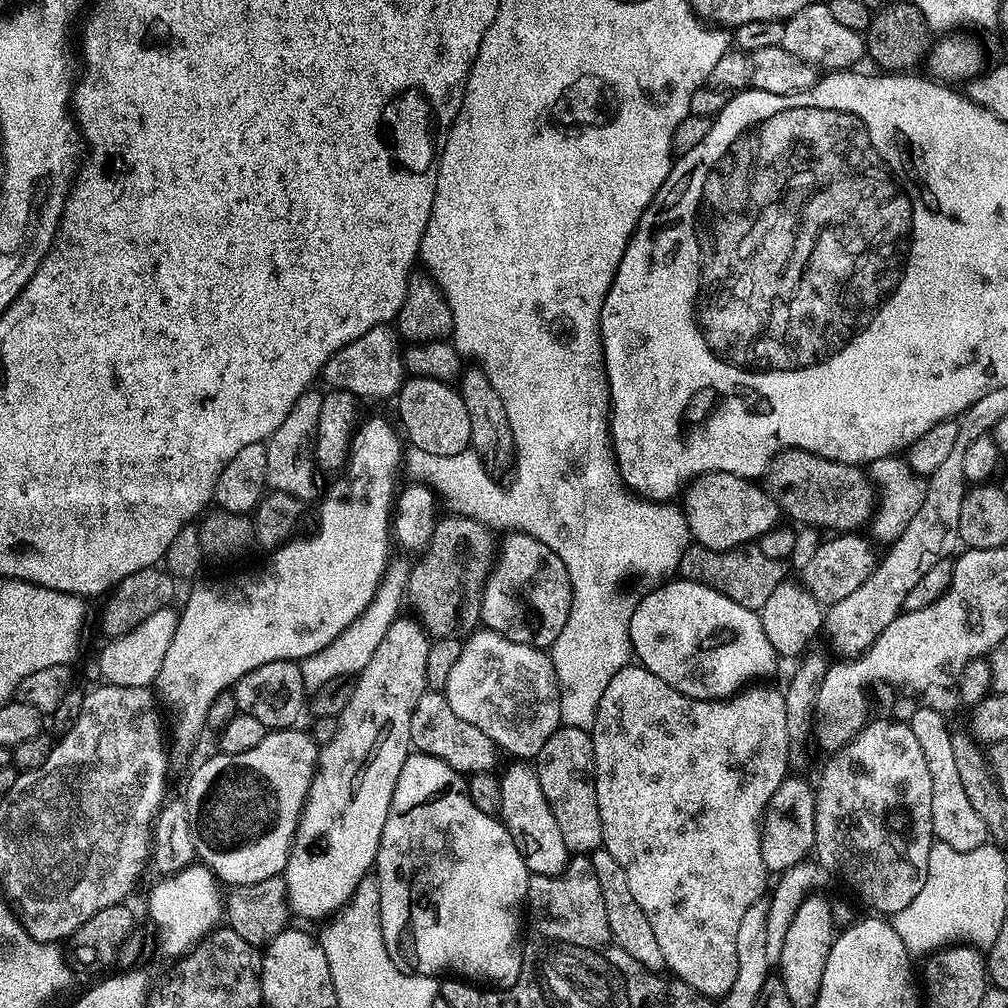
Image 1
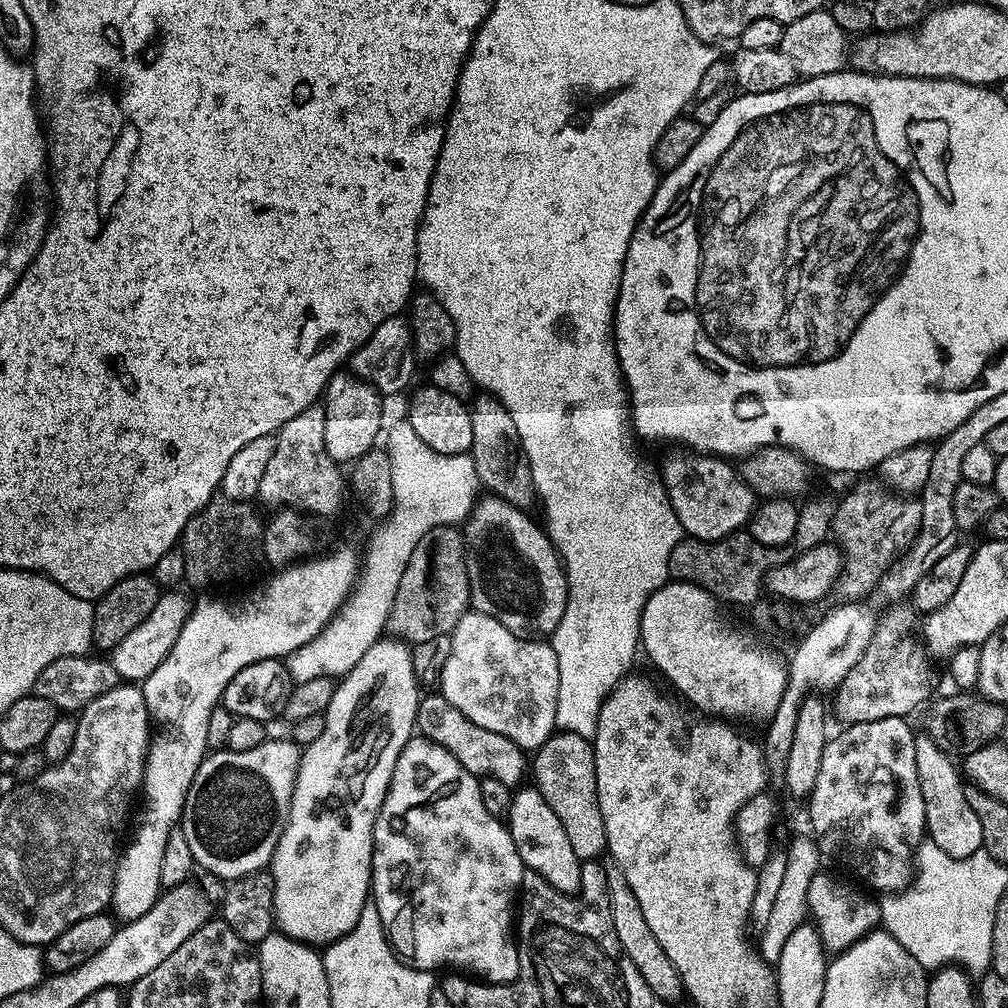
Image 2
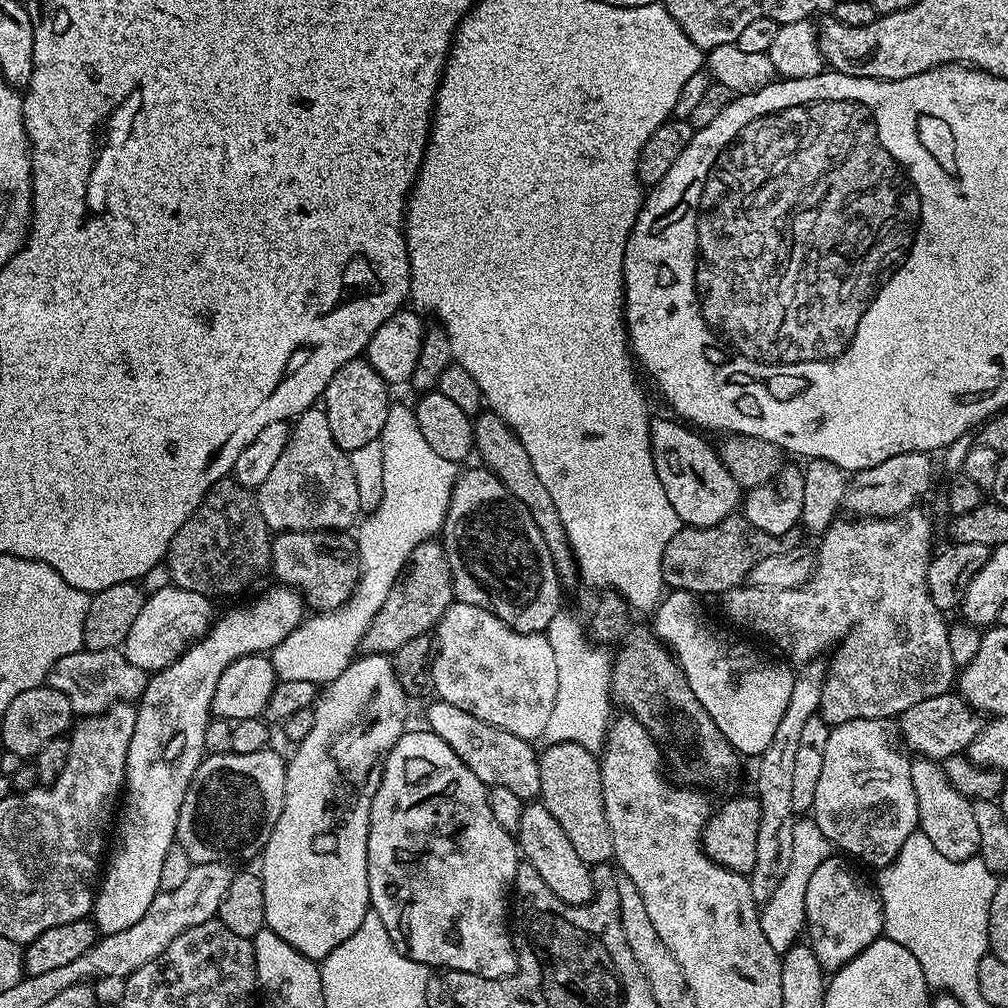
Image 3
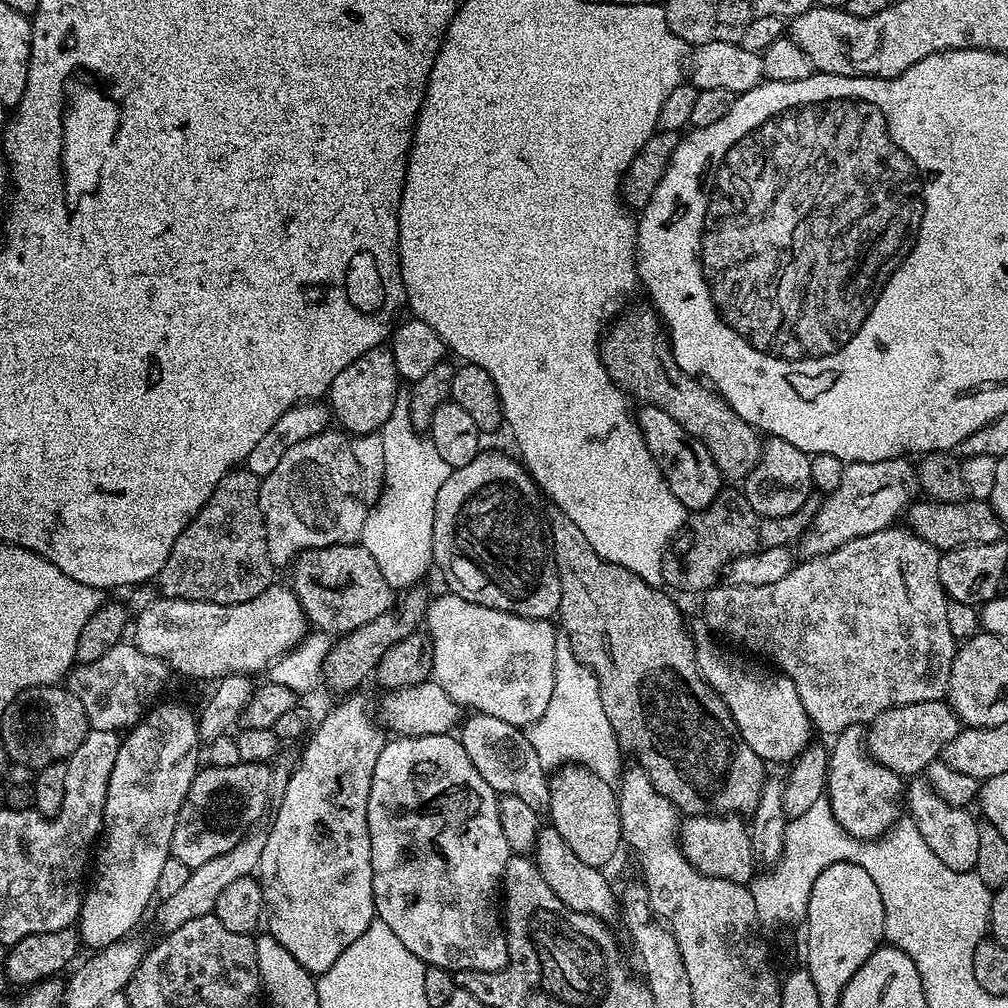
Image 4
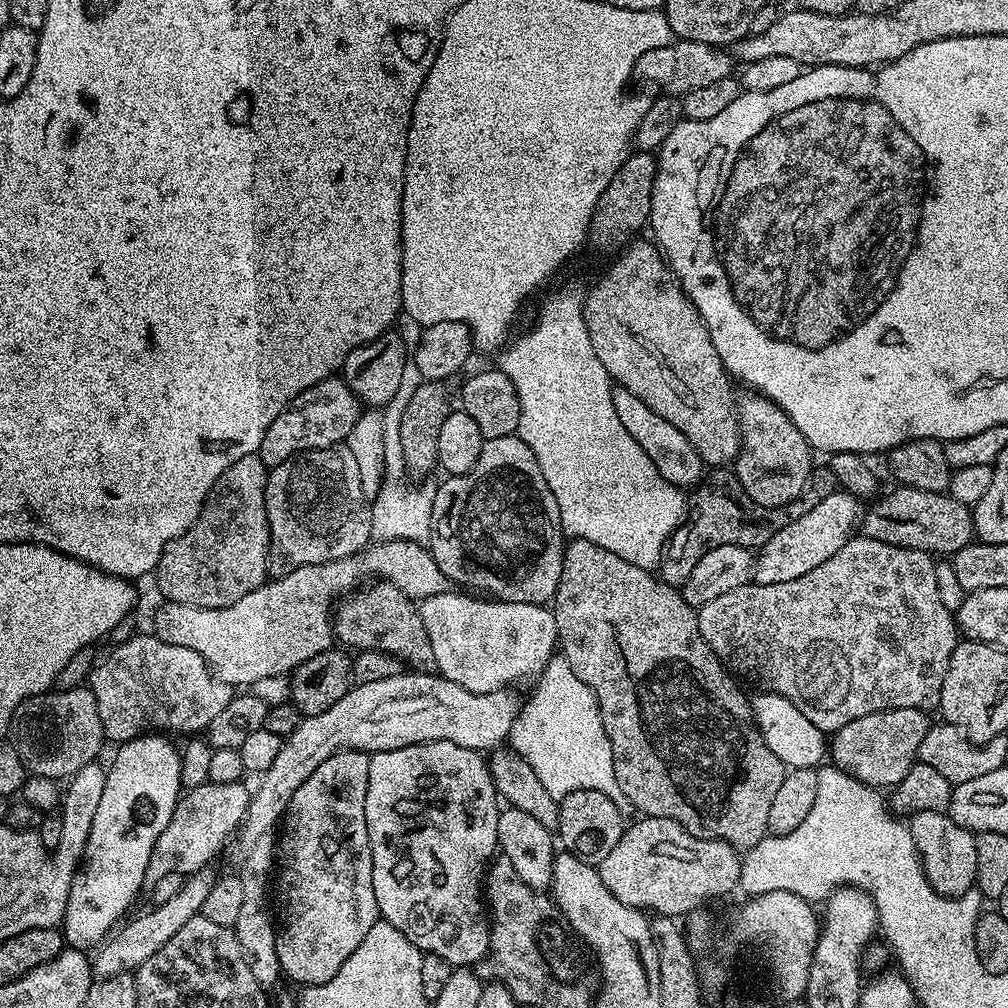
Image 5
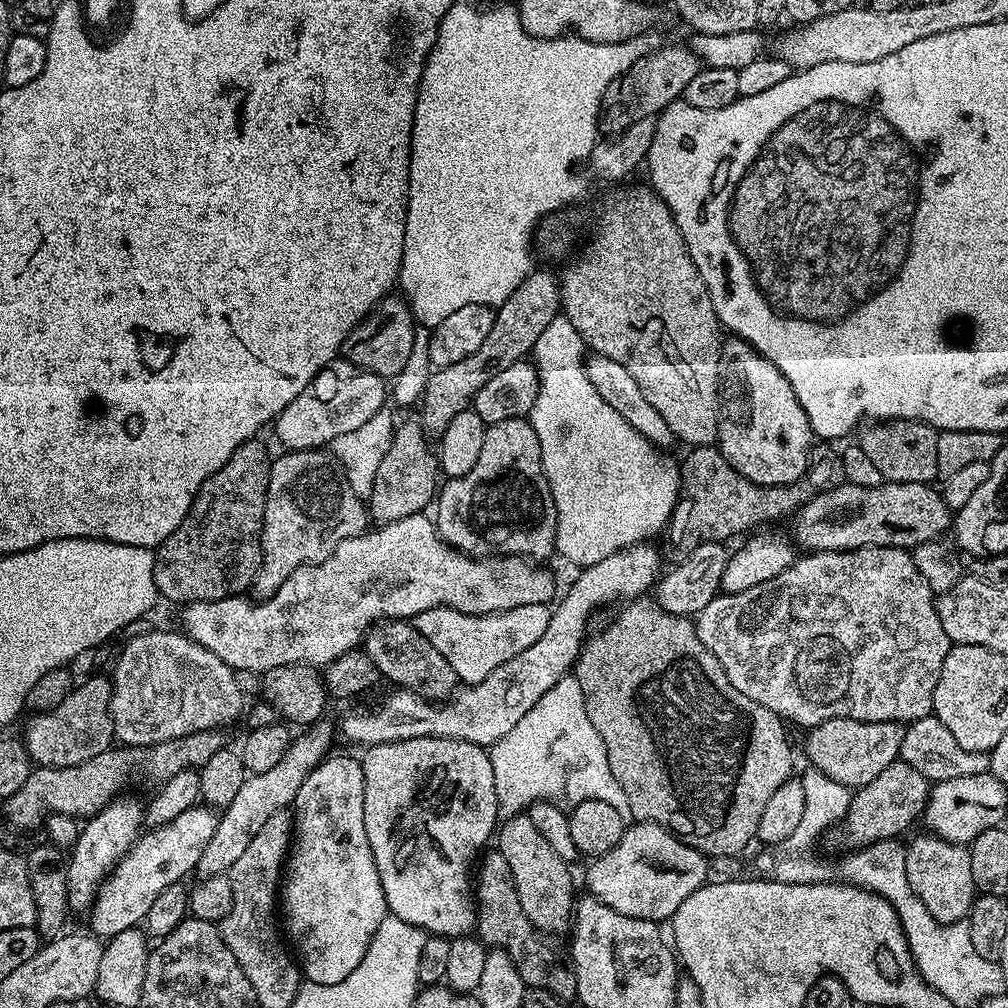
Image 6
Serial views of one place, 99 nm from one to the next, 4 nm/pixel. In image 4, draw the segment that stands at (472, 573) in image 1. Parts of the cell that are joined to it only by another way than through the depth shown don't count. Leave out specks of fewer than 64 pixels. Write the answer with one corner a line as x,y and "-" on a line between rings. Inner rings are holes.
413,586
403,593
404,601
399,601
398,607
386,614
382,614
374,622
366,622
366,626
358,626
354,631
341,635
340,640
331,645
328,656
324,659
322,671
322,684
332,692
339,694
353,693
364,679
375,673
376,666
382,654
390,650
396,642
402,642
402,638
411,636
425,623
428,614
430,596
423,592
422,587

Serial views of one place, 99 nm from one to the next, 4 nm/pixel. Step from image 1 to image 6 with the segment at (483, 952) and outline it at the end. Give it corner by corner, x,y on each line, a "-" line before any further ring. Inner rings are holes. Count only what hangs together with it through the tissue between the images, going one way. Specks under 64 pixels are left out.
437,736
373,744
365,752
368,753
362,756
362,778
364,779
366,838
370,838
370,850
374,854
374,862
378,866
378,878
382,882
382,894
384,895
384,901
388,903
388,912
393,916
402,918
402,922
410,922
414,926
423,928
425,933
433,936
467,937
476,927
474,861
485,851
486,845
484,843
493,839
500,816
498,794
494,786
494,766
490,762
488,752
478,744
471,744
465,740
438,738

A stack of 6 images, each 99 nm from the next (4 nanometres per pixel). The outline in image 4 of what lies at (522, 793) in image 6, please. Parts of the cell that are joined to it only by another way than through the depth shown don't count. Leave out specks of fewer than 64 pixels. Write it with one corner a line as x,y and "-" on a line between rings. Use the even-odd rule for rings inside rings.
563,634
557,635
554,650
554,694
550,694
546,714
542,714
542,718
538,718
538,722
527,729
527,734
530,746
534,746
534,754
538,754
538,762
542,762
549,770
578,764
581,768
588,768
598,774
602,782
610,785
615,785
622,775
622,749
610,726
610,718
606,718
606,710
602,710
602,694
596,676
585,664
578,662
578,658
570,650
567,636

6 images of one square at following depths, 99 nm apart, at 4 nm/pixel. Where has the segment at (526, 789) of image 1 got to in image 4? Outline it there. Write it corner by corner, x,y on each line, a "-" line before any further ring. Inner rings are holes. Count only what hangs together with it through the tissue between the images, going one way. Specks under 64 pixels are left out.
541,827
536,839
534,859
536,869
542,874
542,878
546,878
546,886
550,886
550,890
554,890
554,894
558,894
558,898
570,910
589,912
605,922
611,921
612,915
617,915
618,896
615,891
612,893
612,888
604,877
605,873
594,866
586,866
586,862
582,862
582,858
578,858
578,854
574,854
574,850
566,846
566,841
556,828

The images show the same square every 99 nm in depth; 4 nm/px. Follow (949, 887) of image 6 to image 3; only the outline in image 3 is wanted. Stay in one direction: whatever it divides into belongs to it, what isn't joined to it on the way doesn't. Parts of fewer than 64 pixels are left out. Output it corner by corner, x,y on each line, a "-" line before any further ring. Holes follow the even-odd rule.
913,759
910,782
914,782
914,798
918,798
919,831
930,838
934,850
951,860
973,859
979,853
980,843
972,801
950,786
943,767
935,760

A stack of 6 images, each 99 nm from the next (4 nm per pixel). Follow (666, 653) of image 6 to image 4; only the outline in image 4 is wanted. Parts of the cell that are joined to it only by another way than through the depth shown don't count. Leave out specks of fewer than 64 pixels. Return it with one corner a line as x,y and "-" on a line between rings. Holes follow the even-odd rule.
555,506
549,509
546,535
560,579
558,624
578,662
595,674
602,694
602,710
606,710
606,718
610,718
621,749
636,759
633,761
648,775
654,790
685,817
754,813
762,798
766,762
740,739
728,707
704,681
696,661
696,641
684,625
679,606
667,596
667,591
642,582
640,576
622,566
600,559
590,542
586,542
586,534
582,534
564,512

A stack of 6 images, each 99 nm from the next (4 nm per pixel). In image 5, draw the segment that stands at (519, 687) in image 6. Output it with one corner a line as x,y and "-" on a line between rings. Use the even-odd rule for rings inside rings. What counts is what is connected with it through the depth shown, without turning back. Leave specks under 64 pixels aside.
401,670
394,678
381,678
378,682
366,682
356,684
348,689
330,710
322,710
322,714
305,716
300,724
288,736
283,737
284,745
278,750
274,762
259,777
260,785
248,798
248,809
244,820
238,829
241,849
246,850
258,842
258,838
269,835
272,827
281,823
282,817
288,811
290,798
294,798
294,790
318,770
326,758
330,758
335,752
385,752
386,750
398,750
415,744
425,744
431,740
445,740
454,742
458,746
475,748
477,750
495,749
507,741
510,730
514,726
514,718
520,713
521,697
516,697
512,690
499,688
497,692
478,694
458,686
458,682
450,682
445,676
430,672
413,672

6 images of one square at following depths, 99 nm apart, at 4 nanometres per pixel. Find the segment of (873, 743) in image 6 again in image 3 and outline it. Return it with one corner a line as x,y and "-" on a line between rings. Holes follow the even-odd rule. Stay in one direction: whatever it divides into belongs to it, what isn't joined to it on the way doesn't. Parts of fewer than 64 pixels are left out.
952,692
926,698
926,702
918,702
918,706
910,706
910,710
899,716
898,724
904,735
903,747
909,753
916,752
912,754
925,760
942,762
946,757
967,751
970,742
981,732
984,720
979,713
972,711
962,696

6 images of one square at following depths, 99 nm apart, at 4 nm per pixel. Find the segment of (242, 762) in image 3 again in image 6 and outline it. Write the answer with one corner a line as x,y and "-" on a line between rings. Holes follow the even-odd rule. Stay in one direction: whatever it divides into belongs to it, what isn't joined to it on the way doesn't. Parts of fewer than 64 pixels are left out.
197,806
178,814
174,822
145,831
96,891
96,901
86,916
89,926
93,928
89,929
97,937
107,938
122,934
122,930
143,925
150,914
150,905
158,899
158,894
162,894
166,886
181,883
185,879
183,876
196,872
202,850
206,850
206,842
210,842
214,835
217,819
213,809

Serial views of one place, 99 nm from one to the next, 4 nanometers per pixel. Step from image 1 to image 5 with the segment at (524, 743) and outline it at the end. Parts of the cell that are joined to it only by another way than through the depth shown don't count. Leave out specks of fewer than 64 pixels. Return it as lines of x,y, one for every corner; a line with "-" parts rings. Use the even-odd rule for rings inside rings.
455,590
439,592
426,597
418,604
420,617
426,626
426,634
430,638
430,646
434,646
436,672
445,676
450,682
458,682
458,686
478,694
508,688
515,680
524,680
527,676
539,677
548,659
558,648
555,611
542,604
506,602
495,598
479,600
478,597
472,596
476,594
460,592

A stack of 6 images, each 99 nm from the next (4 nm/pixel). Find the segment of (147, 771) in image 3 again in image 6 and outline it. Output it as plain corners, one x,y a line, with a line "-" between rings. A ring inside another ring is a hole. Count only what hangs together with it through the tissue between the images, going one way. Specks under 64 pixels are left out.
129,794
111,800
96,816
87,817
88,824
79,829
77,842
70,849
68,870
68,907
73,913
87,913
96,901
96,891
119,864
120,859
132,848
146,824
146,808

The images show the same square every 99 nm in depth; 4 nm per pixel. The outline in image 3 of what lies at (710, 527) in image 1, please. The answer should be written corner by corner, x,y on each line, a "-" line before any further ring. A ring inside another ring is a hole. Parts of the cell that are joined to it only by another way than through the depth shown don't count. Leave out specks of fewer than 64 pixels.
653,419
648,426
648,441
654,470
658,470
658,482
662,482
662,490
666,490
666,498
670,498
670,506
674,506
674,514
678,514
681,525
709,528
741,507
741,486
720,461
719,451
713,445
711,448
700,437
703,435
699,431
679,419
671,419

